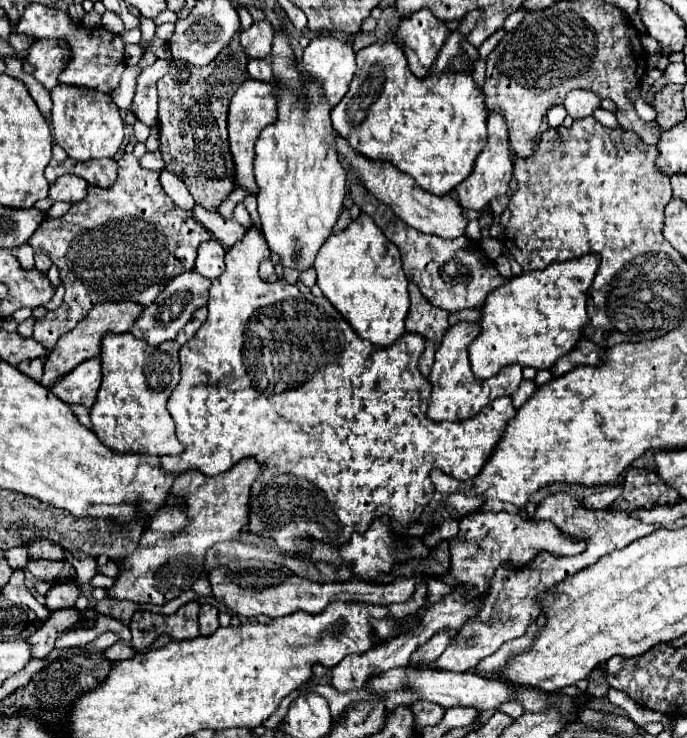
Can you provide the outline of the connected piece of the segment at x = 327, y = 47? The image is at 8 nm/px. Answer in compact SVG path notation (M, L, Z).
M319 34L307 46L301 68L323 82L329 104L337 104L355 74L355 50L353 44L335 34Z

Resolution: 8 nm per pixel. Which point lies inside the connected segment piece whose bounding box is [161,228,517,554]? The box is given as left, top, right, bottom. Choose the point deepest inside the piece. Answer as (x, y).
(274, 374)

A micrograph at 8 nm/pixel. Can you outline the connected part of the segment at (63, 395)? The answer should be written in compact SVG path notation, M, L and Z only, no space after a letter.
M91 358L87 362L81 362L73 372L63 376L51 392L61 398L63 402L83 404L87 408L93 406L97 398L97 390L101 386L101 360Z

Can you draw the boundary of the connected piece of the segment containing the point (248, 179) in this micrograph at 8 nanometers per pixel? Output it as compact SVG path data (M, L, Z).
M247 80L243 86L239 86L239 90L233 94L229 104L229 148L235 164L235 186L247 190L253 196L257 196L259 190L253 178L253 146L261 130L277 116L277 102L273 100L275 96L271 90L273 88L267 82Z

